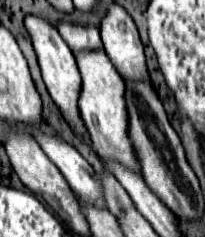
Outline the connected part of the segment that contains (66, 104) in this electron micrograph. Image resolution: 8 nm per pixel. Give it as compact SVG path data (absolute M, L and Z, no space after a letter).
M26 16L24 24L26 24L26 28L32 36L32 44L34 44L34 50L38 54L38 64L40 64L40 70L42 70L42 78L46 82L46 88L48 88L54 104L60 108L60 112L62 112L64 120L68 122L68 126L72 128L72 132L78 138L82 138L84 142L88 142L88 130L84 126L84 120L82 120L78 104L76 104L76 96L80 96L80 72L76 72L76 58L74 58L72 50L62 40L62 36L56 32L56 28L52 24L48 24L44 18Z

